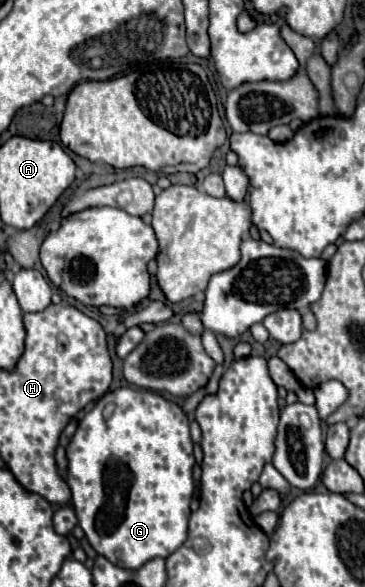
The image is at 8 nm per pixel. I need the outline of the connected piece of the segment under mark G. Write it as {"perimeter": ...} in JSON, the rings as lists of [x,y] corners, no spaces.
{"perimeter":[[[121,387],[105,393],[79,421],[67,447],[67,483],[73,493],[73,509],[91,547],[123,569],[139,569],[155,557],[169,557],[187,539],[189,503],[193,497],[193,441],[189,421],[181,407],[157,393]]]}

